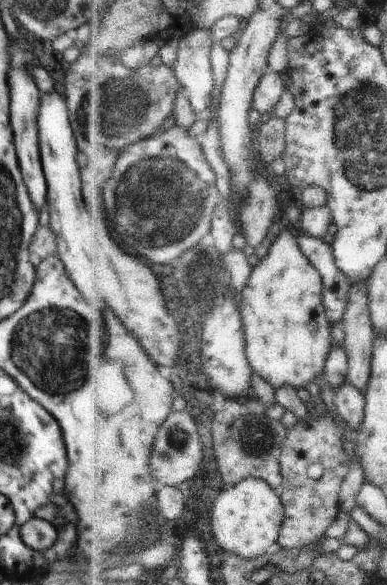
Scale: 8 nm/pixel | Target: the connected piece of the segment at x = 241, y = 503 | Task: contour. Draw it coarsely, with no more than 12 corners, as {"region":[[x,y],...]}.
{"region":[[249,477],[223,491],[212,529],[227,555],[279,545],[280,490]]}

